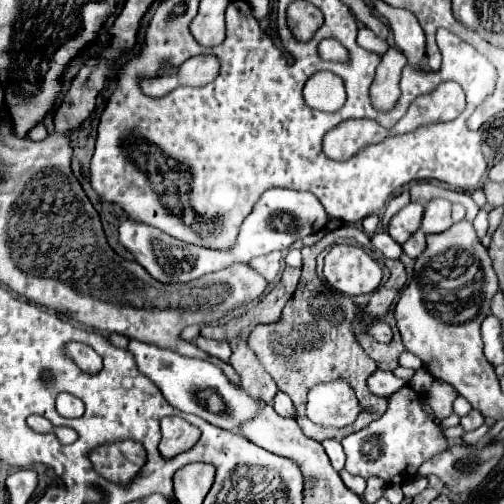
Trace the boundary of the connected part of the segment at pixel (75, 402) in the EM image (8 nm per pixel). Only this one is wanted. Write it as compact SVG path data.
M60 393L56 399L58 413L67 418L78 418L83 415L85 407L83 402L67 393Z

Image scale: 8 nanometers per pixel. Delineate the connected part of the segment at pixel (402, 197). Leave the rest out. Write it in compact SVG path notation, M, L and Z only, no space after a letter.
M407 191L399 193L397 197L393 197L393 199L389 201L389 205L387 205L385 213L383 213L383 229L387 229L387 225L389 225L391 217L393 217L399 209L403 209L407 203L411 203L411 199L409 199L409 193L407 193Z

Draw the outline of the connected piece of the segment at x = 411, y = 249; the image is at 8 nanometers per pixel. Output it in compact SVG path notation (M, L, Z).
M415 231L405 243L403 243L403 251L409 255L409 257L417 257L425 251L425 233L423 231Z

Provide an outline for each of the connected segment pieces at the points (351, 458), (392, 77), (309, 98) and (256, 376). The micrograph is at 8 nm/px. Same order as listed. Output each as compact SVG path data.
M403 387L397 393L393 393L389 397L389 407L381 419L373 421L369 427L341 441L347 455L345 469L351 475L359 475L363 479L381 477L385 483L399 483L399 479L401 483L405 483L417 475L421 463L429 461L437 453L447 451L449 445L445 437L439 433L439 429L435 429L433 421L425 415L421 403L423 395L415 393L409 387Z
M391 47L383 55L381 65L377 67L377 77L371 85L373 105L377 105L377 109L393 109L397 97L401 95L399 77L405 65L407 65L405 55L397 47Z
M319 71L305 83L303 97L313 109L339 111L345 103L343 79L331 71Z
M225 339L225 341L229 341L233 347L233 355L231 355L229 363L237 371L237 375L241 377L241 387L253 399L263 401L263 403L271 403L277 395L277 385L269 377L269 373L265 373L265 369L257 361L255 353L245 343L239 345L239 343L235 343L235 339Z

